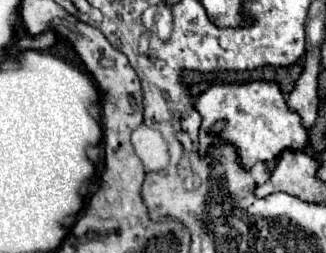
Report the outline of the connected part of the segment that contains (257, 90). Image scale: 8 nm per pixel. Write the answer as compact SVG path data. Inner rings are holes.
M246 82L246 84L222 84L212 86L196 100L196 110L202 116L200 128L200 152L204 154L210 144L232 142L238 146L240 164L250 170L260 160L274 160L284 150L300 150L308 144L308 130L302 126L300 116L288 108L286 96L276 82ZM216 120L226 120L224 134L216 140L208 130Z

